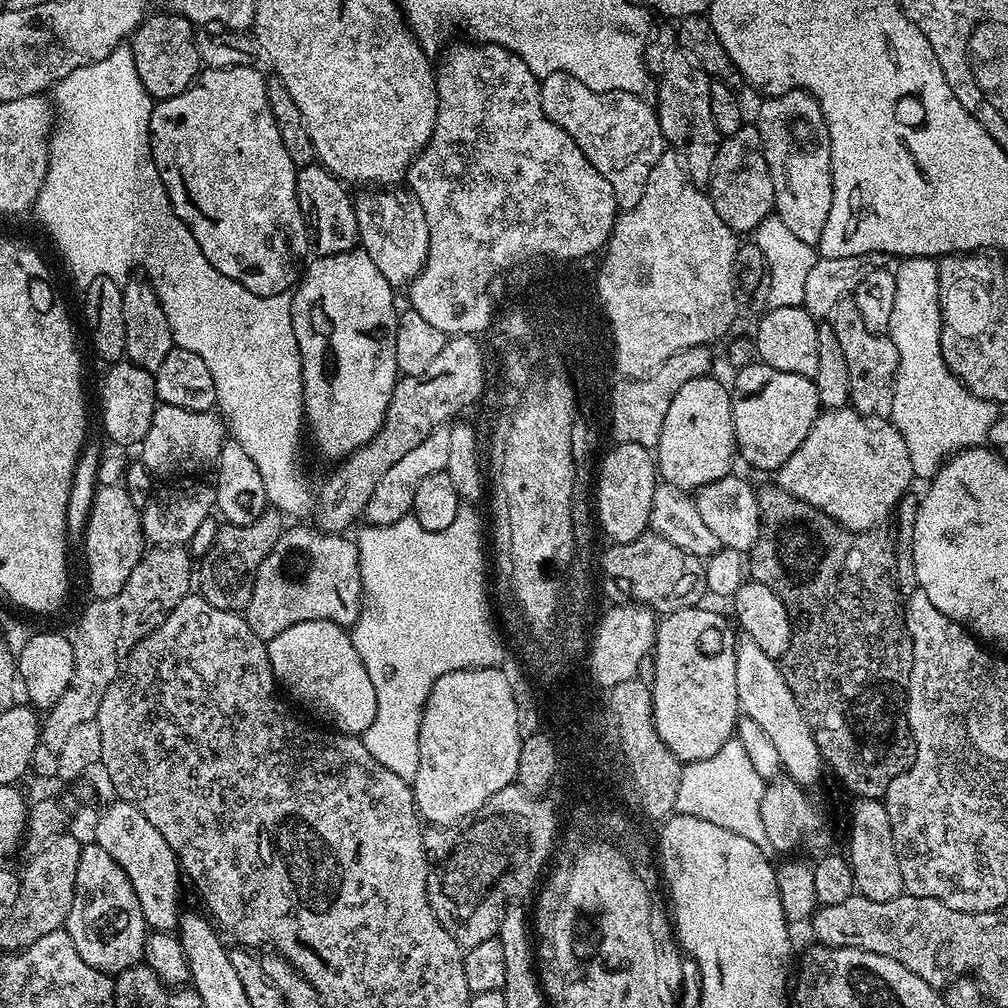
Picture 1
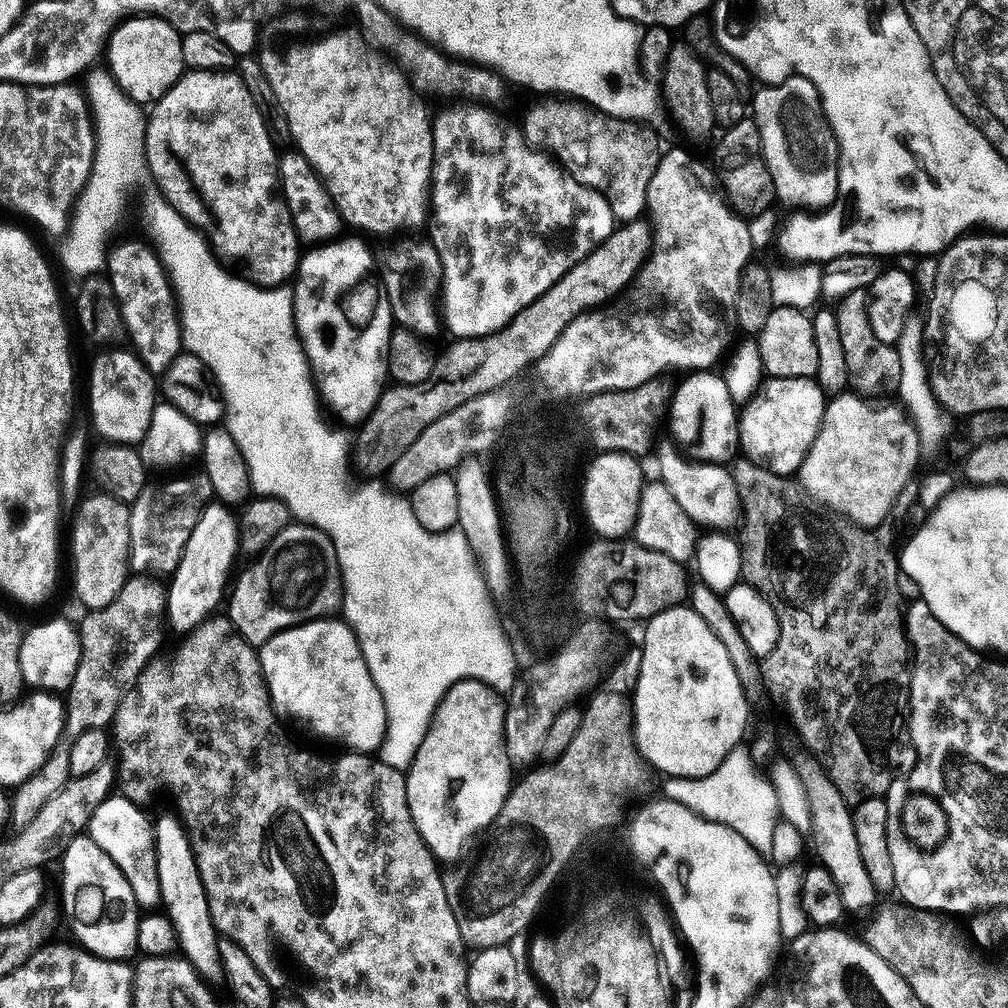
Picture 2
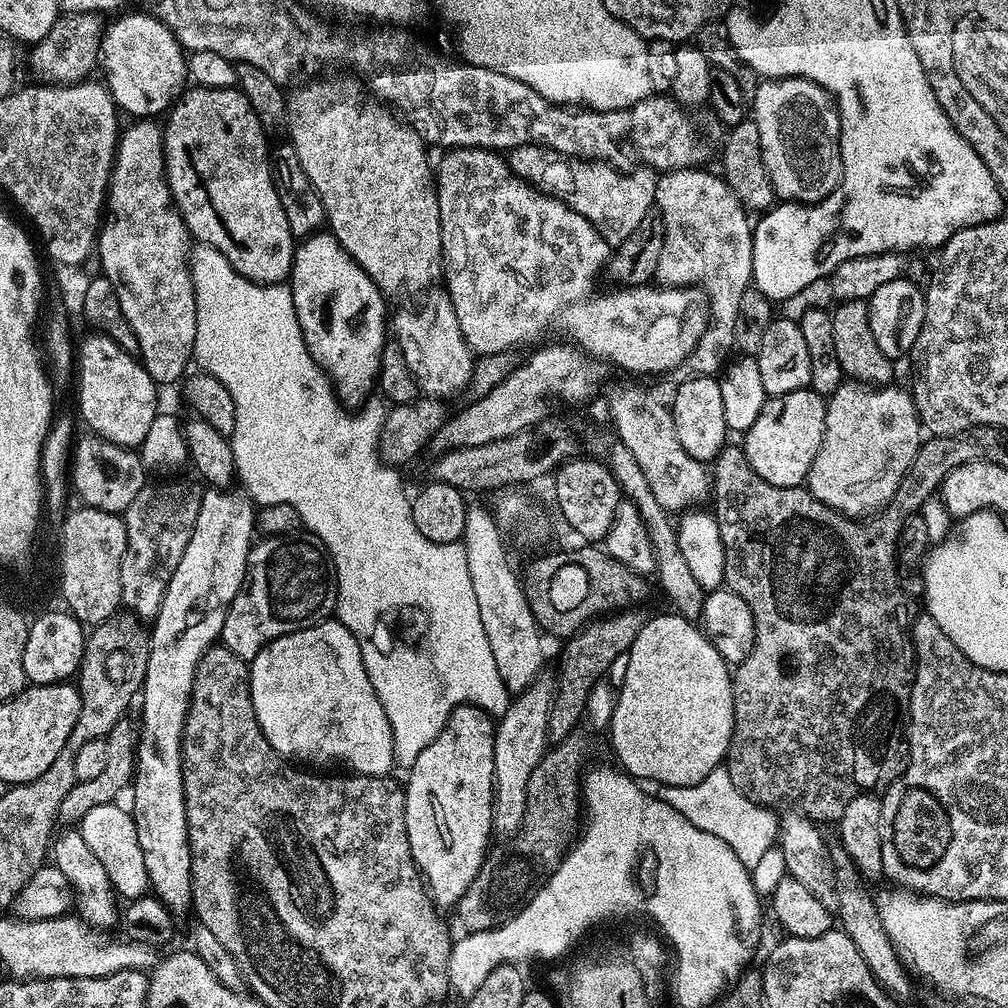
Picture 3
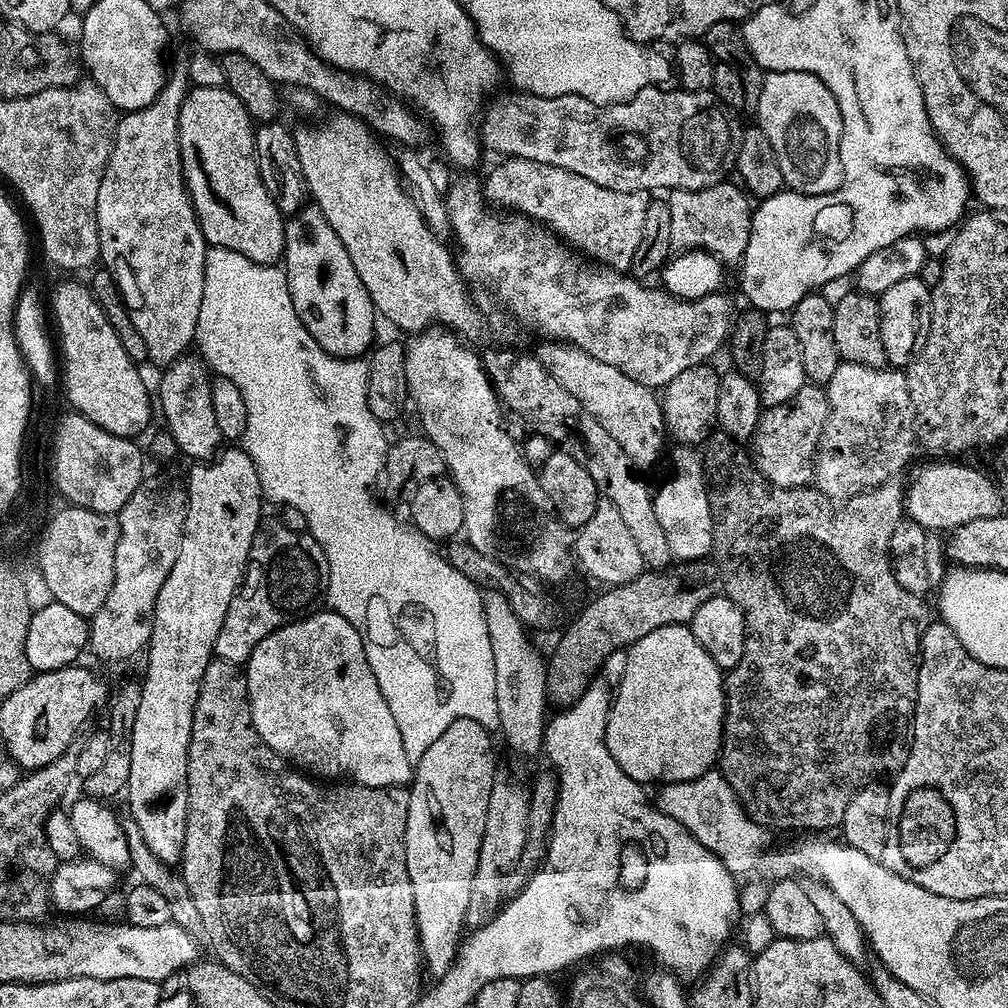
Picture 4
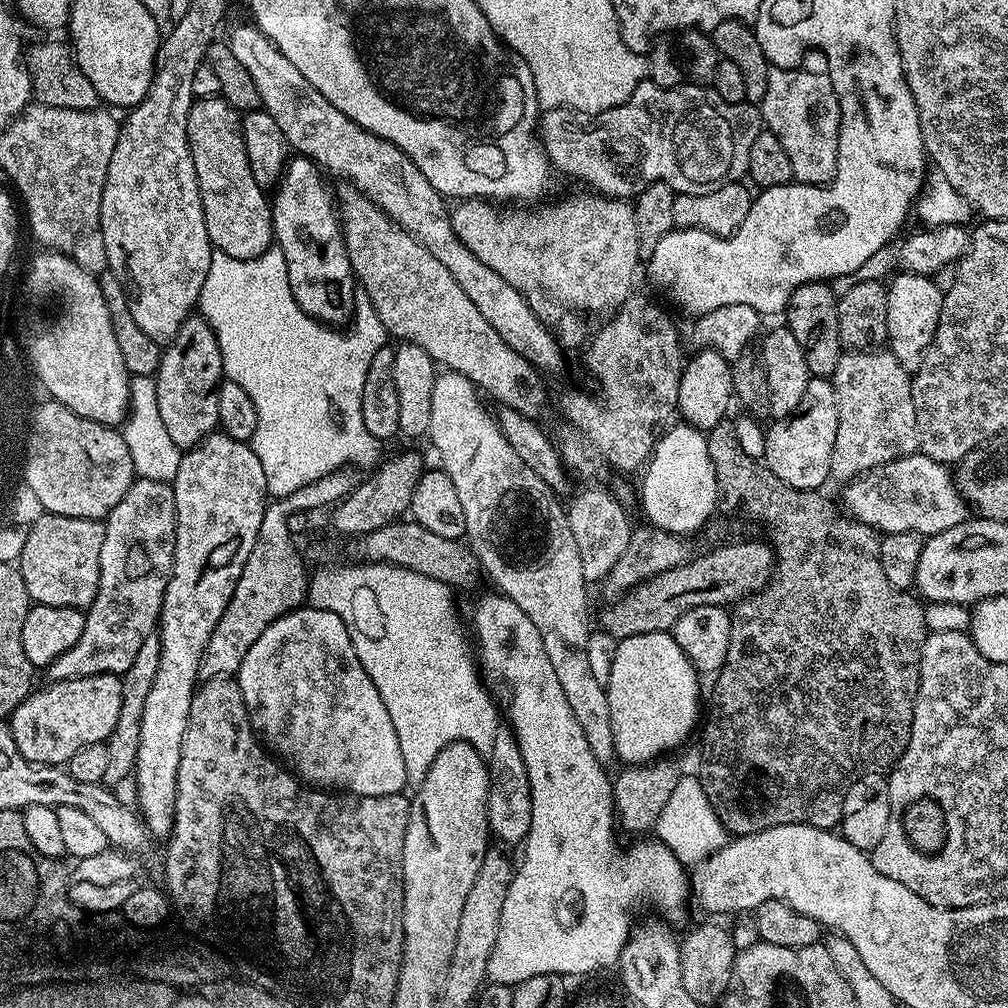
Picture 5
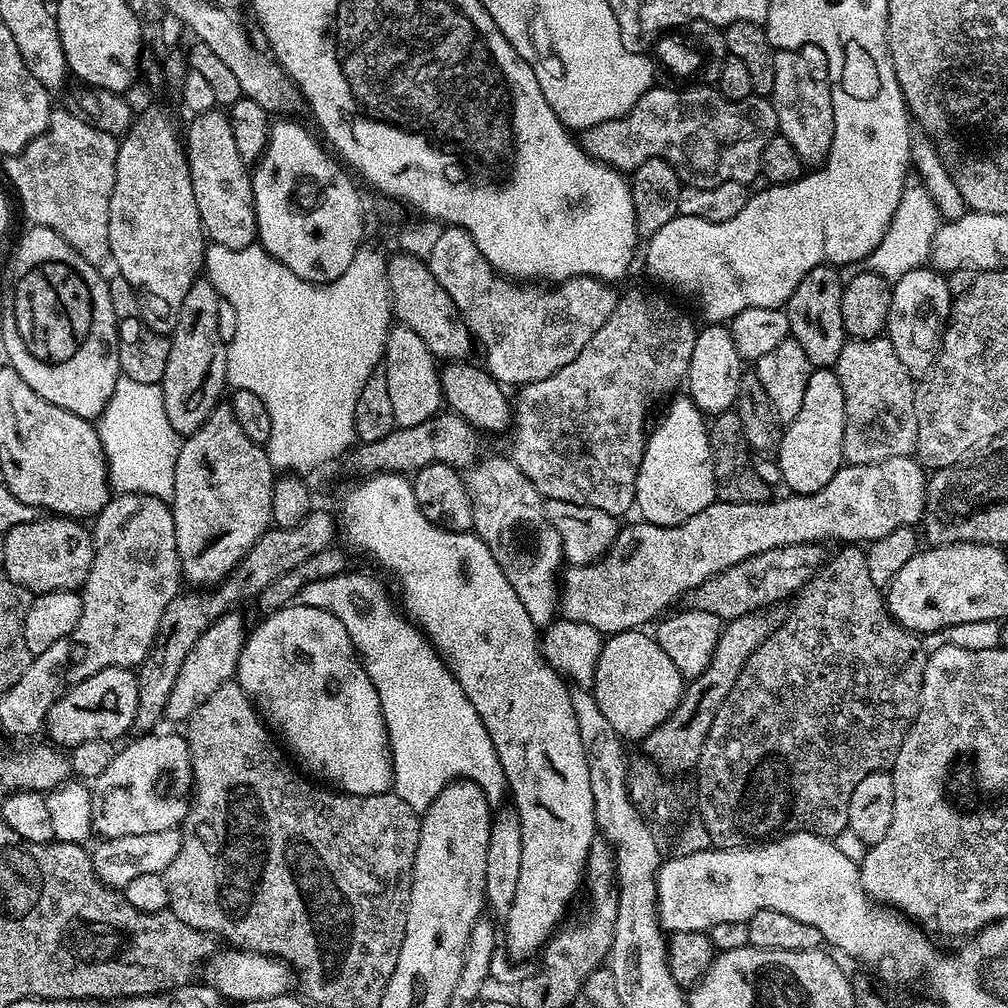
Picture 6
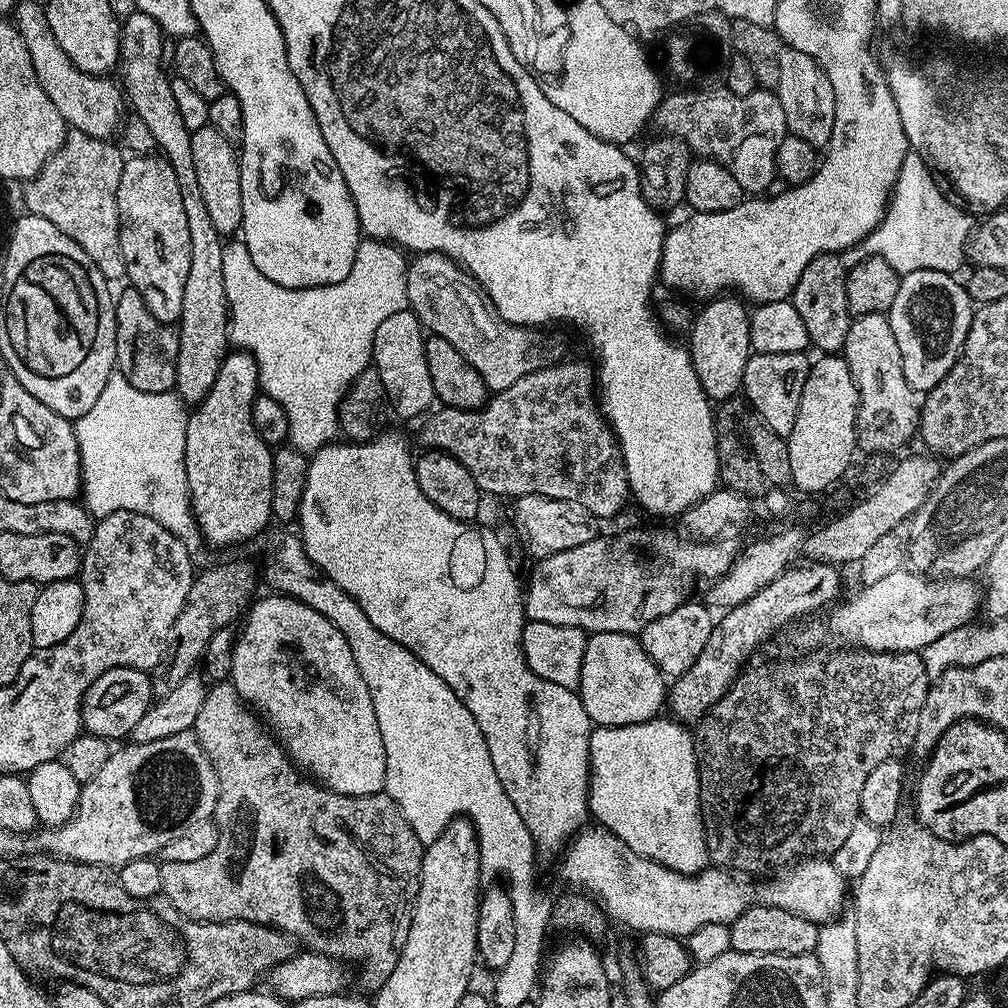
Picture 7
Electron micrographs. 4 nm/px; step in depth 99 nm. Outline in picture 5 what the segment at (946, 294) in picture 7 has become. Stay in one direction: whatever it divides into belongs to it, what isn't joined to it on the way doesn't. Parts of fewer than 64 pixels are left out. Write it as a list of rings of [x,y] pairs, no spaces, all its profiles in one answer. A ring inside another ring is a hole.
[[[906,271],[893,275],[887,289],[886,326],[888,327],[888,339],[886,348],[887,351],[894,354],[894,358],[898,358],[898,362],[908,373],[914,374],[924,360],[924,351],[932,344],[934,330],[938,326],[938,314],[942,310],[944,293],[938,290],[933,277],[919,276]]]

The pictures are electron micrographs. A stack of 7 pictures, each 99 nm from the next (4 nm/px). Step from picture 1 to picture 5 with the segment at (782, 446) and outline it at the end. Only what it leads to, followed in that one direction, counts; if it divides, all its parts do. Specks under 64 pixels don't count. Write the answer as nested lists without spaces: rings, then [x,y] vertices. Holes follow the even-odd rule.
[[[809,379],[798,410],[771,422],[773,424],[768,424],[765,431],[763,463],[792,488],[823,489],[823,484],[832,476],[832,451],[838,434],[838,398],[831,379]]]

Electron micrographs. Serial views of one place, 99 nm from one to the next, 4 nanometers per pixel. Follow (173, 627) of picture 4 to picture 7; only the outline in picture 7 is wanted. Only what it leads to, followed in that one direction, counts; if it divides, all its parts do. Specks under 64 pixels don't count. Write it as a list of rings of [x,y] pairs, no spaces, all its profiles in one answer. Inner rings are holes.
[[[232,350],[220,364],[218,378],[210,386],[210,394],[191,409],[182,432],[186,438],[186,482],[192,499],[192,513],[200,527],[201,537],[212,544],[240,544],[252,540],[272,520],[270,490],[272,489],[273,449],[254,430],[252,407],[258,395],[258,366],[250,352]]]

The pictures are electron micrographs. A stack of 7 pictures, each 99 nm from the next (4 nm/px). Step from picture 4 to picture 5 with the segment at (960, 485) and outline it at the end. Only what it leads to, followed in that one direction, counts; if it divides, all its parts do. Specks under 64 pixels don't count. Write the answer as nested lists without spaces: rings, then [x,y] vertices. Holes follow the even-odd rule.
[[[923,454],[886,462],[847,481],[843,488],[843,511],[881,534],[917,532],[927,538],[950,530],[950,526],[958,526],[970,516],[968,505],[956,489],[953,473]]]

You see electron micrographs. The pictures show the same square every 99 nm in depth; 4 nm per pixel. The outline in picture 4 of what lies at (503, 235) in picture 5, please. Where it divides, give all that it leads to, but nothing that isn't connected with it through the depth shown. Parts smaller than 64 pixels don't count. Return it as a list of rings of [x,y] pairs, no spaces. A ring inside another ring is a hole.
[[[504,158],[499,161],[501,164],[493,170],[482,184],[482,191],[489,201],[493,200],[496,204],[509,204],[512,208],[517,208],[520,212],[525,212],[528,216],[533,216],[536,220],[541,220],[544,224],[549,224],[551,231],[555,233],[561,241],[567,242],[573,249],[581,248],[588,256],[593,256],[593,261],[599,262],[601,265],[607,266],[615,271],[627,273],[632,266],[634,258],[634,250],[638,250],[638,242],[642,242],[642,230],[646,226],[646,209],[644,209],[644,196],[640,196],[640,200],[620,200],[620,196],[616,196],[618,190],[606,190],[606,186],[598,186],[598,182],[590,182],[590,178],[582,178],[582,174],[574,174],[570,170],[562,170],[558,166],[550,166],[546,162],[536,162],[527,160],[526,158]]]

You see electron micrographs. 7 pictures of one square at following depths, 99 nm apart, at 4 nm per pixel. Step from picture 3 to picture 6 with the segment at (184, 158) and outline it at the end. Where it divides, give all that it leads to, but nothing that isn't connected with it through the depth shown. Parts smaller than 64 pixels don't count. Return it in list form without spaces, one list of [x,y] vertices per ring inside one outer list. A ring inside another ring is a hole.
[[[213,110],[192,116],[190,122],[188,136],[186,132],[188,169],[205,237],[218,246],[230,246],[230,250],[242,250],[257,243],[252,174],[238,155],[227,115]]]

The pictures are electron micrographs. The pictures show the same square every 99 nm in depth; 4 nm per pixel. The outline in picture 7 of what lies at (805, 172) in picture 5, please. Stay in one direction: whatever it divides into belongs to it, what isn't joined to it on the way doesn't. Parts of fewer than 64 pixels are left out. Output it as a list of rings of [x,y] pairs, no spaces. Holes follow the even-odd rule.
[[[781,47],[778,54],[778,86],[774,91],[782,102],[788,132],[810,142],[818,150],[823,149],[834,130],[834,86],[830,86],[830,78],[826,78],[820,63],[810,58],[810,54],[802,54],[802,50]]]

